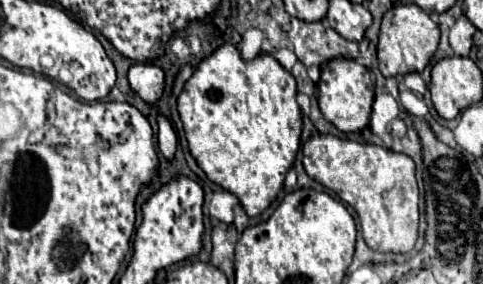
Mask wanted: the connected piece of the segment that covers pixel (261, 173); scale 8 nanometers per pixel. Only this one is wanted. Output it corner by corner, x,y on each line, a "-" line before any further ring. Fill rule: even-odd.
223,45
199,63
197,71
185,83
183,93
177,99
189,151
197,165
213,183
233,193
249,217
261,215
277,199
285,173
297,157
303,119
295,97
297,85
293,75
285,71
273,55
257,55
253,61
243,61
233,45

